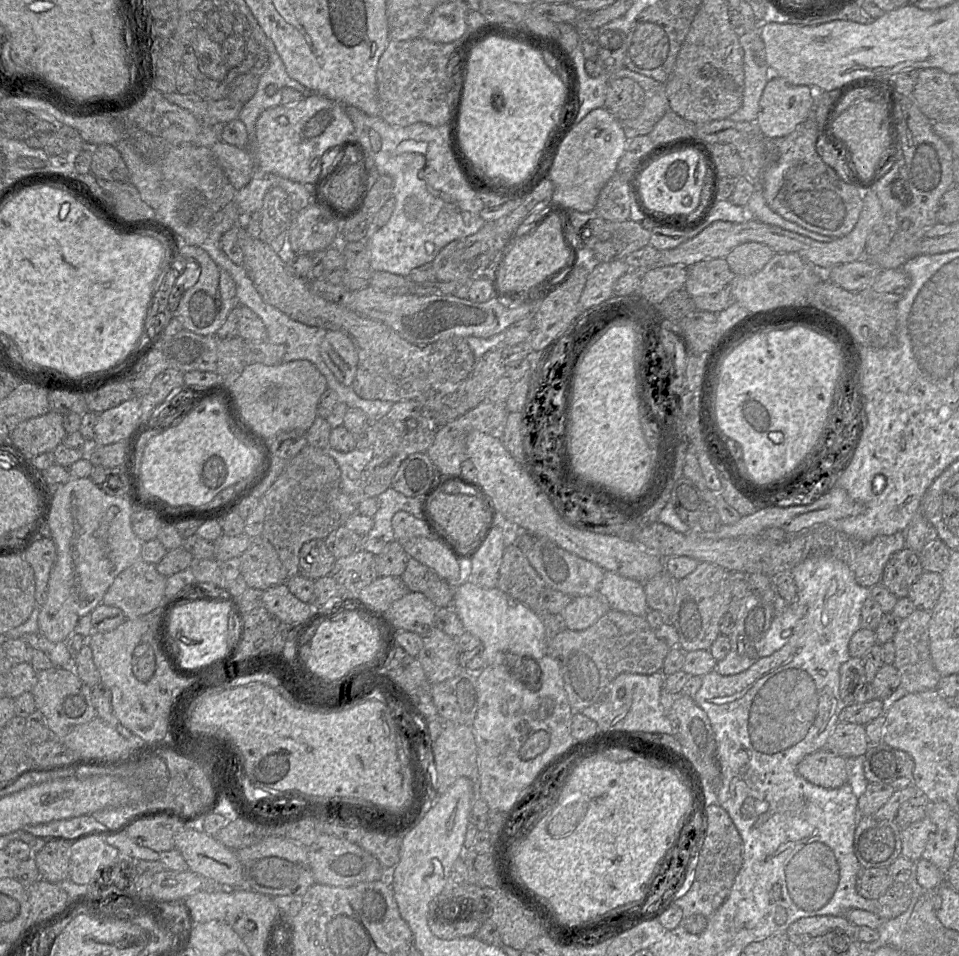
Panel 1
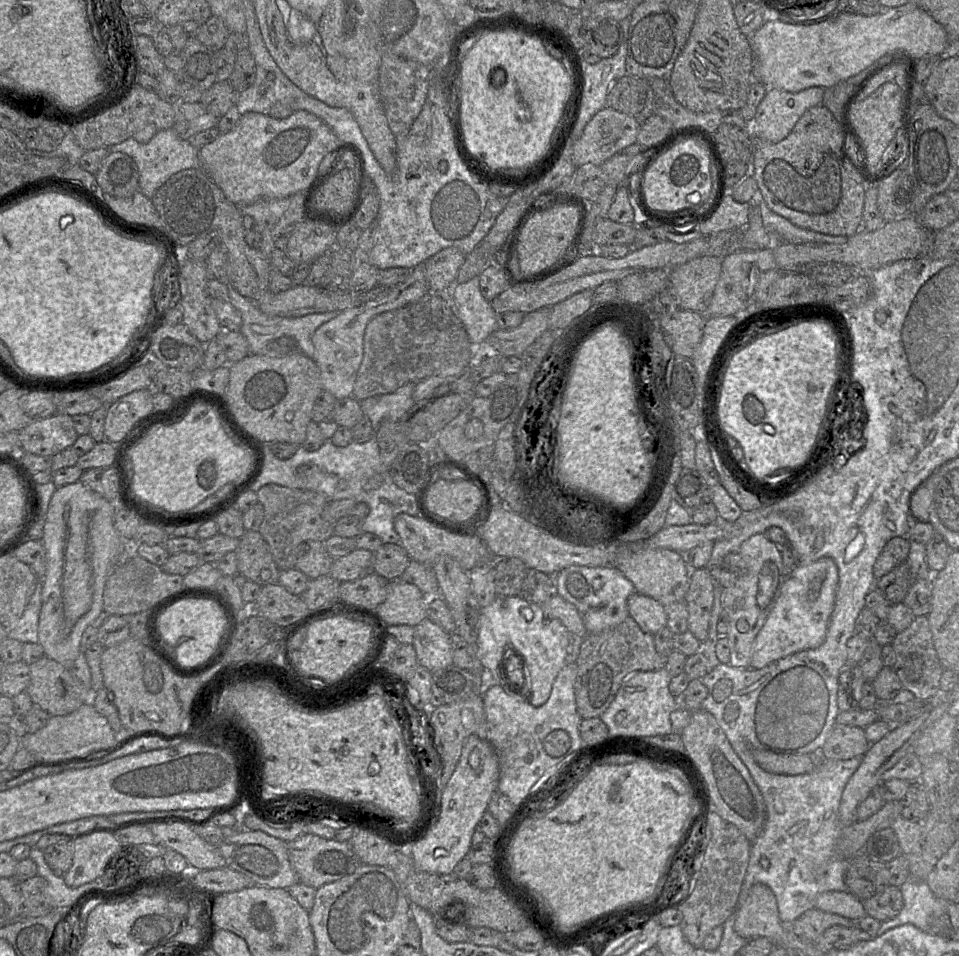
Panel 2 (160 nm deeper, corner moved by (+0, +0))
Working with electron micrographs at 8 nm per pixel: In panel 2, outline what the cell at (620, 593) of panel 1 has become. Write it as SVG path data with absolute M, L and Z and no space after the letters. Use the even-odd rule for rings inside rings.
M633 593L627 600L629 616L645 633L654 635L667 626L667 613L665 606L657 600Z

